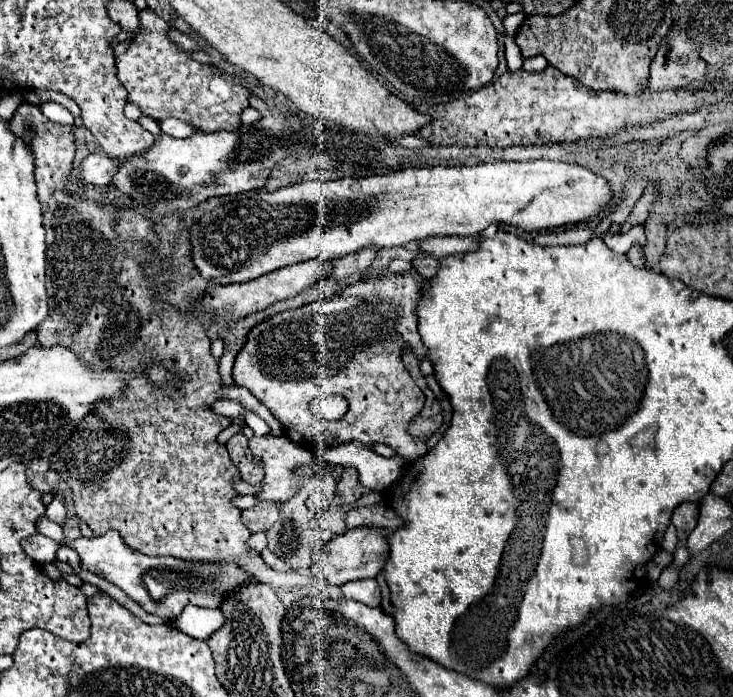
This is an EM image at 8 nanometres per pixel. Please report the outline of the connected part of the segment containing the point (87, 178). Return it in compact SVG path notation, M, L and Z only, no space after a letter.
M88 155L78 173L78 181L84 185L94 185L102 187L110 183L110 177L116 173L116 161L106 157L106 155Z

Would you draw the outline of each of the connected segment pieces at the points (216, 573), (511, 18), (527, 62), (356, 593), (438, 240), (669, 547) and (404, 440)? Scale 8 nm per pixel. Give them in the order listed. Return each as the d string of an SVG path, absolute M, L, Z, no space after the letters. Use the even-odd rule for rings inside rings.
M40 517L36 526L39 533L54 539L61 545L78 549L78 553L82 557L86 553L82 563L88 571L108 579L114 585L118 585L146 613L160 615L160 619L164 619L164 621L174 621L186 605L218 609L228 595L236 593L240 587L256 583L256 579L248 571L240 569L240 565L236 565L236 563L226 563L226 561L200 563L200 561L182 561L178 557L150 557L150 555L144 555L144 553L128 547L124 543L124 539L114 529L110 529L104 535L78 537L76 541L67 542L61 526L46 517Z
M516 13L516 15L506 15L504 17L504 27L506 27L506 31L508 31L508 35L516 35L516 31L518 31L518 27L520 27L520 23L524 21L524 13Z
M536 55L536 57L524 59L524 65L522 65L524 71L542 71L546 67L548 67L548 61L544 59L544 55Z
M358 579L342 585L342 593L348 599L358 599L360 603L366 603L370 607L380 605L380 589L376 579Z
M432 237L418 243L418 251L424 255L434 255L442 259L446 255L474 251L478 247L478 237Z
M670 524L664 533L664 541L662 541L662 547L666 549L666 551L670 551L670 553L674 553L674 549L676 549L676 543L678 543L677 532L675 531L675 527Z
M416 269L406 275L386 273L378 279L358 281L330 299L308 303L304 307L268 317L254 329L250 329L246 345L236 355L234 383L250 389L282 423L284 433L310 453L322 453L348 441L360 441L364 445L390 445L398 451L398 455L414 461L422 457L428 447L426 441L418 441L408 435L406 427L412 417L420 413L424 405L424 393L408 375L400 355L404 351L404 345L410 345L418 359L422 359L426 353L426 347L422 345L418 335L416 317L416 303L420 293L422 277L416 273ZM318 395L342 395L350 405L348 413L340 421L324 421L312 415L308 411L308 403Z

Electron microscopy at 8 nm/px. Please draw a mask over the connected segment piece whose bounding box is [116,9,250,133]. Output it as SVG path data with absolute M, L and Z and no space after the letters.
M150 9L140 11L140 31L128 49L116 59L118 79L128 89L128 101L138 105L144 115L158 121L176 117L202 131L234 131L240 113L248 107L250 91L227 74L214 75L208 65L194 61L186 51L168 39L170 25Z

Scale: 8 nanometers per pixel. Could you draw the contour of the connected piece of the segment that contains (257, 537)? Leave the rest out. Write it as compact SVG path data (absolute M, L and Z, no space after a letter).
M252 533L250 539L246 541L246 545L248 545L250 551L254 551L254 553L260 555L260 553L266 549L266 545L268 545L268 543L266 543L266 535L264 535L264 533Z

